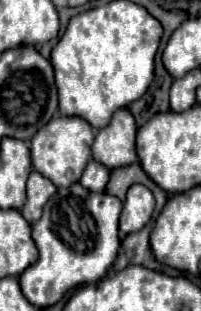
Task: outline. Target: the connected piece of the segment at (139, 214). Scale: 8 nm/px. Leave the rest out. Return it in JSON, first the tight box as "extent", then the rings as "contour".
{"extent":[120,184,154,236],"contour":[[[142,184],[130,186],[122,216],[120,216],[120,234],[126,236],[126,234],[142,230],[150,222],[152,212],[154,212],[152,192]]]}

